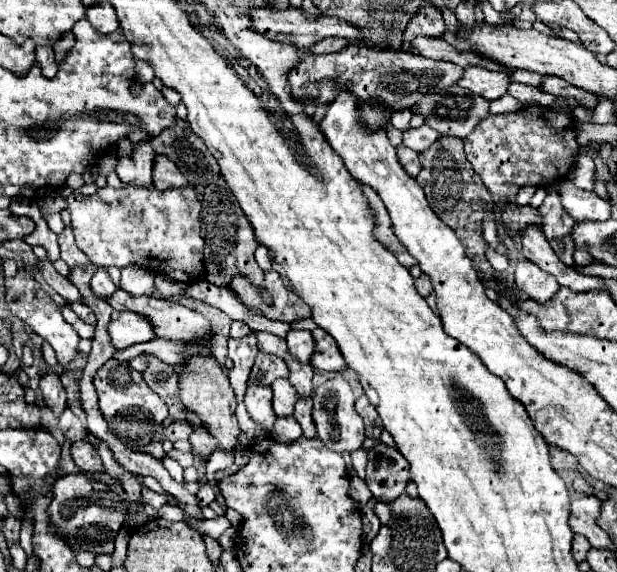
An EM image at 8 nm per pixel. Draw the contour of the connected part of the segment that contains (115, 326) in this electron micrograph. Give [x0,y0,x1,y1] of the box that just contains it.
[108,310,156,350]

